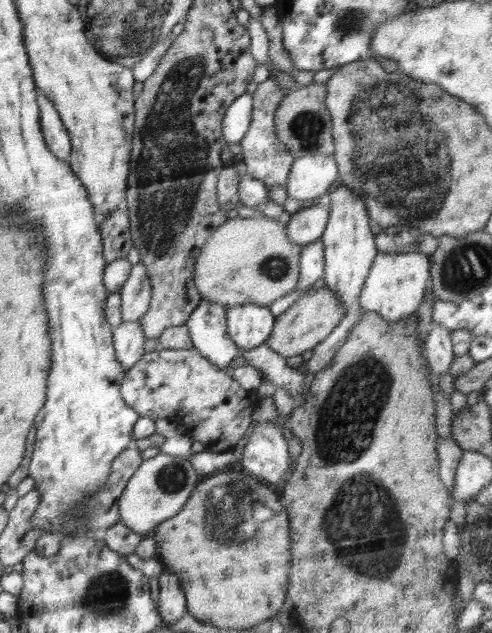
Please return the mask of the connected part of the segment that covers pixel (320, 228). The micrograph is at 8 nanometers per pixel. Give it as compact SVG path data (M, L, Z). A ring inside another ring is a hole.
M325 202L294 213L286 225L289 241L300 247L316 242L326 230L328 213Z

